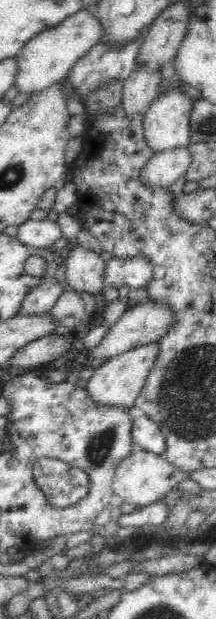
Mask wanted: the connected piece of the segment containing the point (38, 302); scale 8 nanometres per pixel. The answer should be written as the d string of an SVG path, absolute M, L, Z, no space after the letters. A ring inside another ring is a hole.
M55 278L44 280L22 299L16 316L35 316L48 312L62 292L62 285Z

